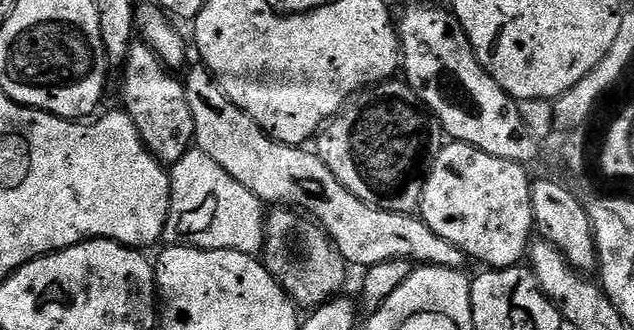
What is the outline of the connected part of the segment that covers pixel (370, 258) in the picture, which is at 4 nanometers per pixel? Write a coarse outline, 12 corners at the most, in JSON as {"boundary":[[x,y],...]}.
{"boundary":[[201,63],[196,148],[263,203],[317,221],[347,266],[467,268],[421,216],[352,195],[271,139]]}

